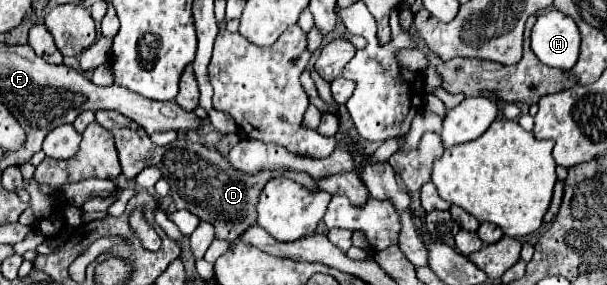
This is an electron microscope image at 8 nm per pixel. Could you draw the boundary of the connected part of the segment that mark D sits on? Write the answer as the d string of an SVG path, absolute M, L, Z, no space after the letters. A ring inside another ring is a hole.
M97 111L97 123L109 129L115 135L115 145L119 151L123 175L127 179L135 179L139 171L145 167L159 167L167 183L171 185L171 197L177 209L187 209L199 217L199 221L207 221L215 227L215 238L225 241L237 241L239 233L245 233L249 225L257 223L255 205L263 185L269 179L279 177L277 171L261 171L261 173L239 173L231 169L231 163L211 147L201 143L191 143L187 139L177 139L165 147L155 145L147 131L131 121L129 117L115 111Z

